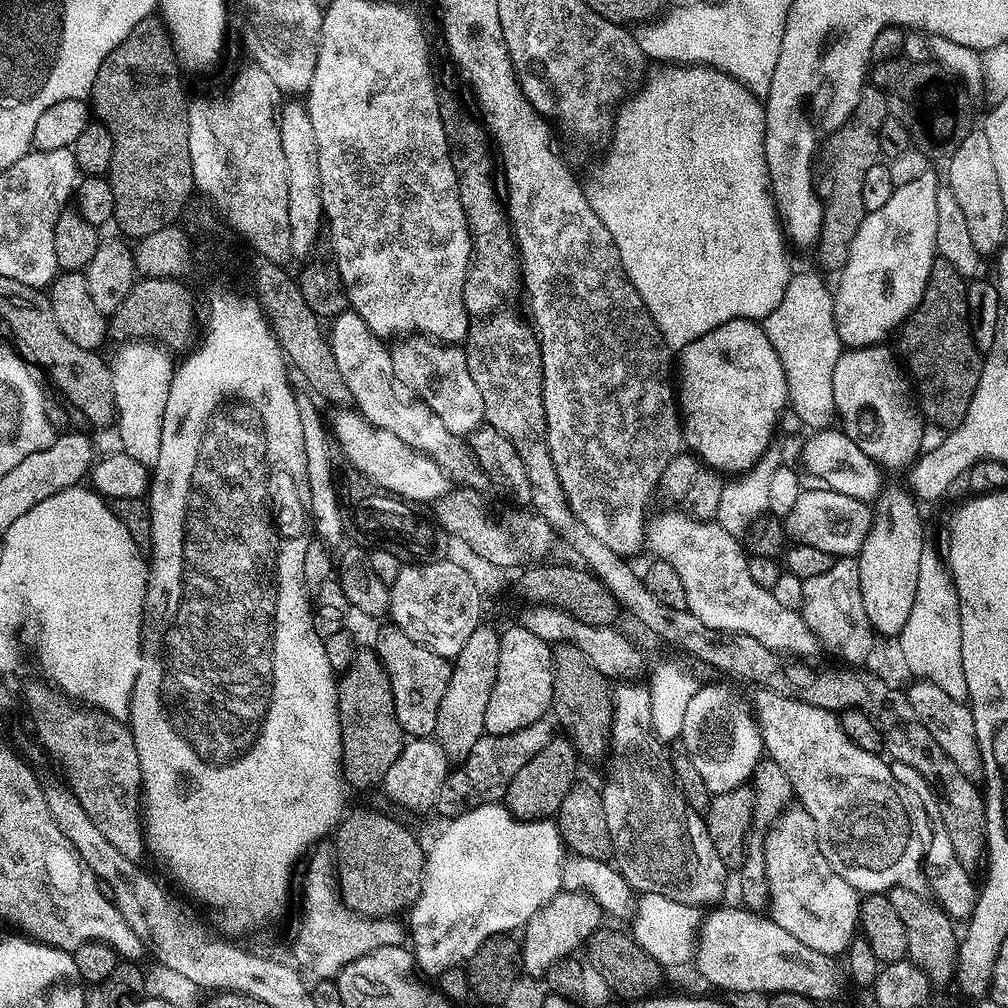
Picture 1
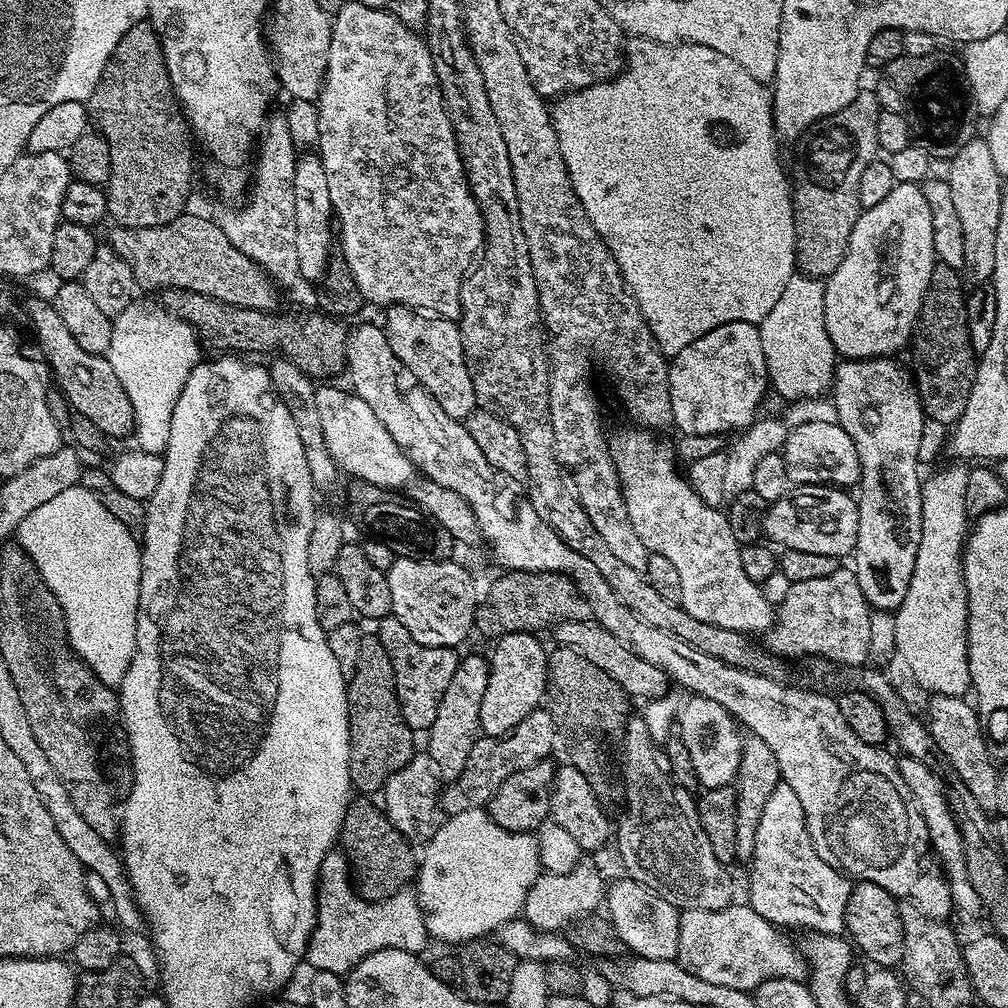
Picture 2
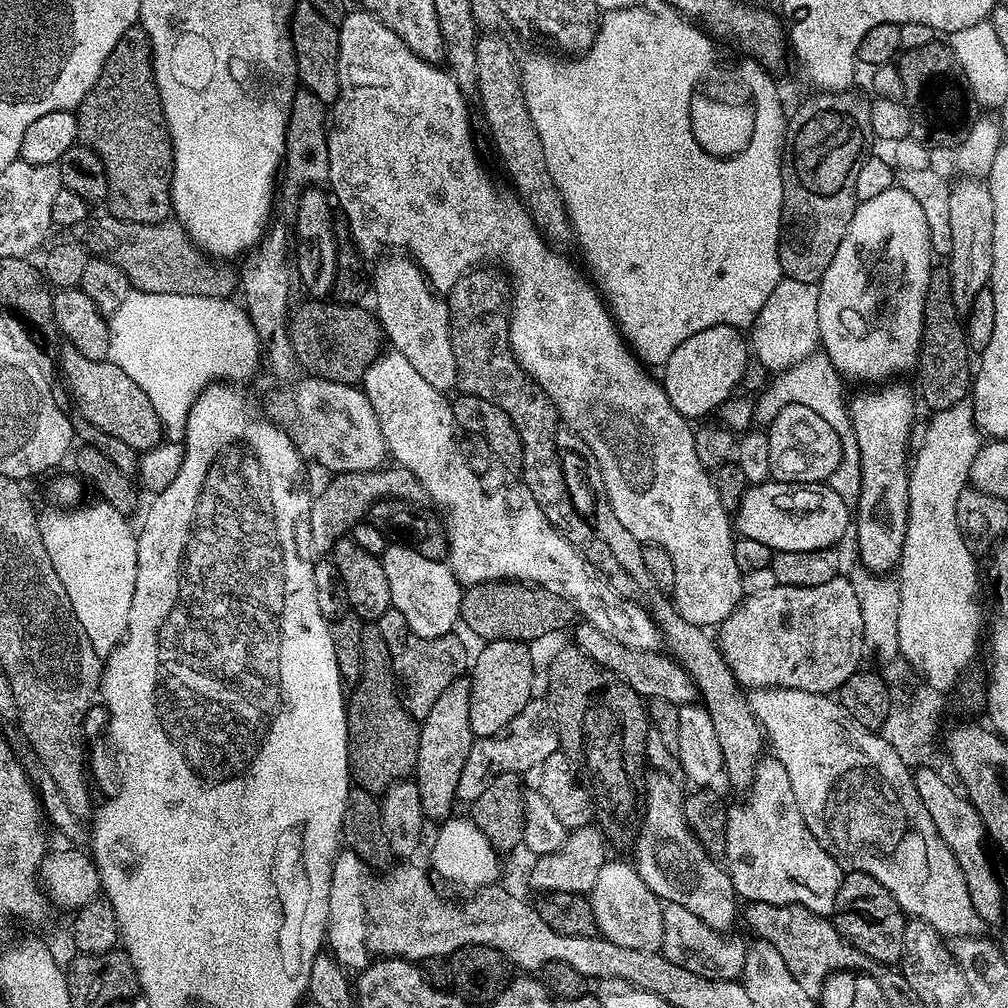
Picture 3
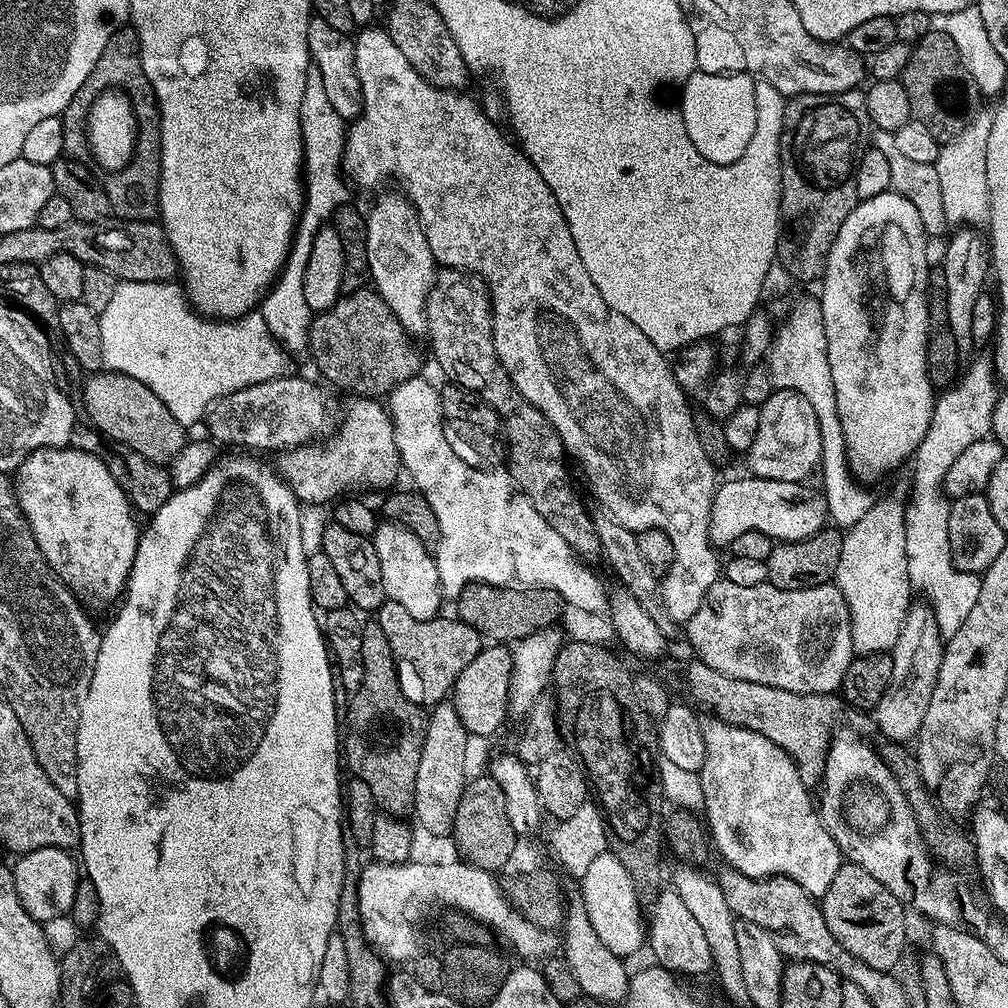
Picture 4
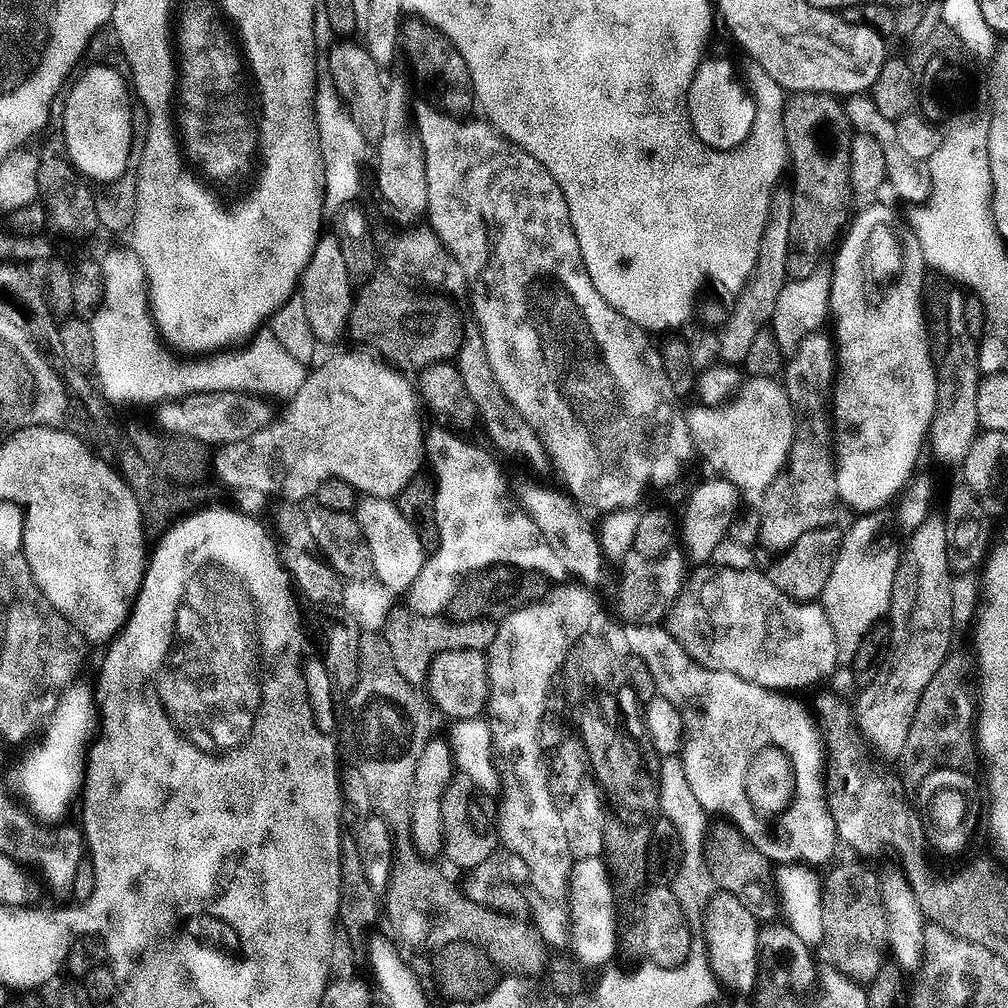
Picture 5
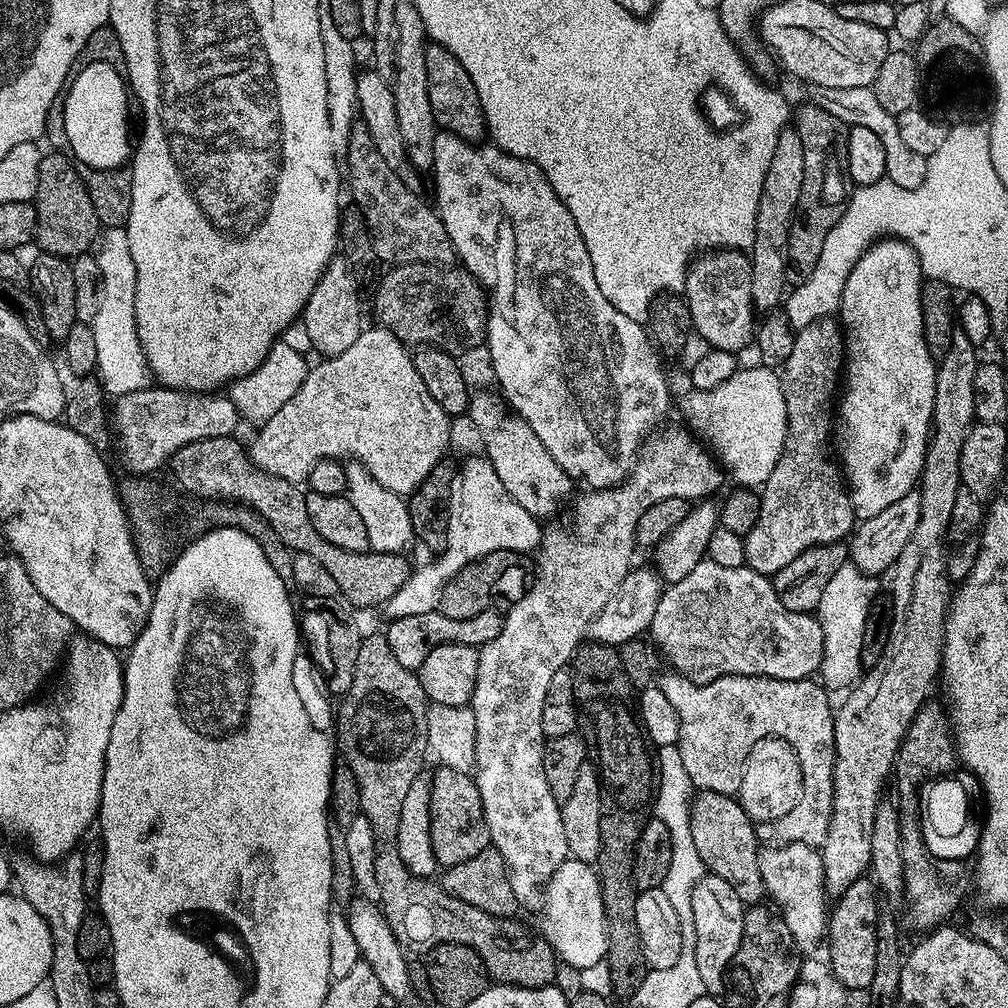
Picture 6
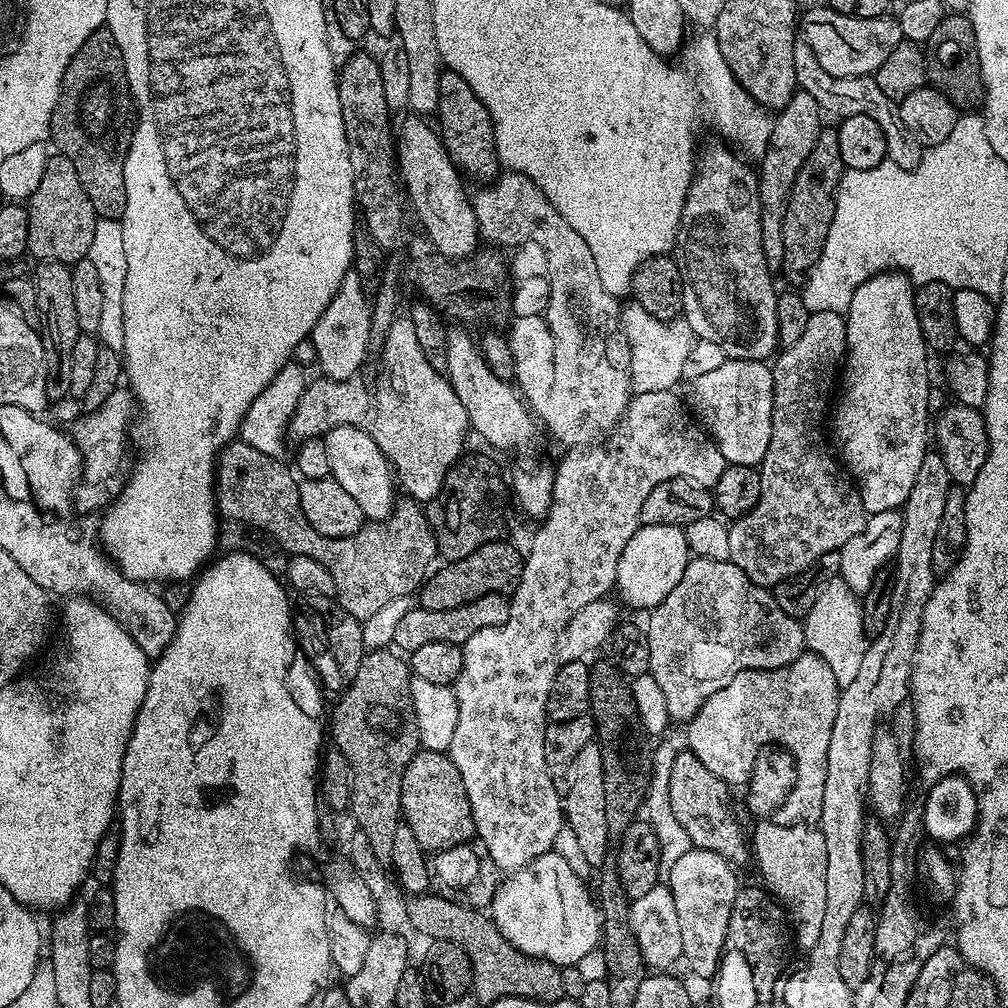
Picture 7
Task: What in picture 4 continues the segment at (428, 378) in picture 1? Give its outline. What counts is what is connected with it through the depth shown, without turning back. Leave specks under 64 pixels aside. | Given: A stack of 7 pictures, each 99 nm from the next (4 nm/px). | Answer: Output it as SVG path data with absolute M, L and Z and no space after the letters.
M399 191L396 192L382 197L372 213L367 213L368 275L371 287L385 300L408 335L418 338L428 331L428 295L436 282L438 265L430 250L430 242L426 242L426 234L416 218L416 209L412 207L411 200Z

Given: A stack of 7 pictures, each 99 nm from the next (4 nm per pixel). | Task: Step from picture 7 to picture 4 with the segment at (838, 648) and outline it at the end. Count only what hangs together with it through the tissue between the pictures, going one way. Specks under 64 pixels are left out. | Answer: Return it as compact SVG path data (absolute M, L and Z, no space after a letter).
M880 500L870 505L857 520L855 517L844 532L842 558L834 583L842 598L846 598L854 646L859 655L891 653L902 634L906 614L914 603L914 589L906 562L907 521L905 501Z

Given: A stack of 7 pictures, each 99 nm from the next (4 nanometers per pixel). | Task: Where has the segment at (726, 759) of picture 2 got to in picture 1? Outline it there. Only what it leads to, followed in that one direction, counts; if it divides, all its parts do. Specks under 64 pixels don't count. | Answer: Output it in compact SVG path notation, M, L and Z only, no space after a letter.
M728 682L697 687L690 706L686 706L686 722L682 722L682 739L690 754L690 762L702 774L708 791L715 794L734 790L752 779L752 772L762 759L764 739L760 736L758 716L753 705Z

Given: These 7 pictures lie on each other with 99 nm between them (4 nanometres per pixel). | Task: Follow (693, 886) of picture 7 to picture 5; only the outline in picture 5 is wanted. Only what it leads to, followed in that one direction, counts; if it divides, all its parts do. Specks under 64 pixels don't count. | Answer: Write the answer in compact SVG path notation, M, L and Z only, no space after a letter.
M715 893L705 914L704 936L708 942L710 966L721 985L741 988L744 994L755 993L756 980L760 977L760 929L758 917L750 914L734 894Z

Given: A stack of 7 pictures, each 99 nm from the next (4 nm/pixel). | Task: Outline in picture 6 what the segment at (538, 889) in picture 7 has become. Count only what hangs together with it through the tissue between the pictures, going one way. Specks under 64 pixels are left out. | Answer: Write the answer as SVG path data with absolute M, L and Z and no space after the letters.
M566 859L549 878L543 892L545 924L542 935L550 942L557 957L579 969L594 966L594 962L605 959L608 955L606 914L597 869L581 860Z

